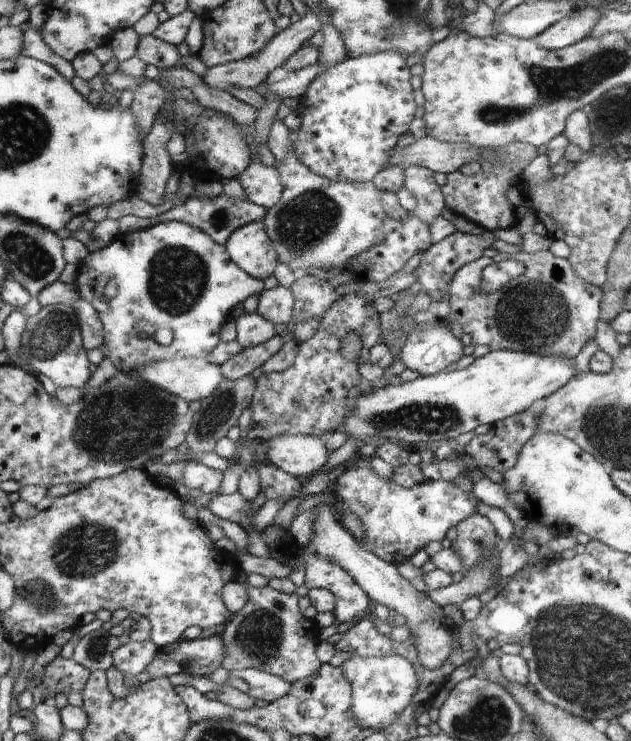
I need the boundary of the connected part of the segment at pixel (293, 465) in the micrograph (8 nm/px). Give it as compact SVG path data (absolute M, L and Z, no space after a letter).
M311 435L274 436L266 442L270 462L303 481L326 464L329 453L321 438Z

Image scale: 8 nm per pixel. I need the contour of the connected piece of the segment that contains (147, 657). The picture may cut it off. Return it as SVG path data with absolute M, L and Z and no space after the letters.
M151 641L129 642L119 646L113 653L113 666L122 672L128 682L134 682L160 649Z

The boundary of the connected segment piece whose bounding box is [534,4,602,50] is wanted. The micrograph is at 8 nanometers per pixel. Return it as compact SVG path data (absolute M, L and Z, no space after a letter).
M586 4L580 8L580 12L562 18L538 36L534 36L534 40L539 46L547 50L571 46L584 38L590 37L590 32L600 20L601 11L601 8L592 8L590 4Z

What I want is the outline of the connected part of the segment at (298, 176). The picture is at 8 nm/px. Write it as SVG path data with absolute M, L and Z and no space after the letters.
M277 120L272 124L266 144L275 157L283 187L280 201L267 210L263 221L266 235L277 254L277 263L286 264L292 271L315 266L328 270L344 266L372 244L382 244L384 232L380 226L387 213L380 200L380 189L370 181L331 182L309 173L305 165L299 165L295 160L290 133L283 122Z

